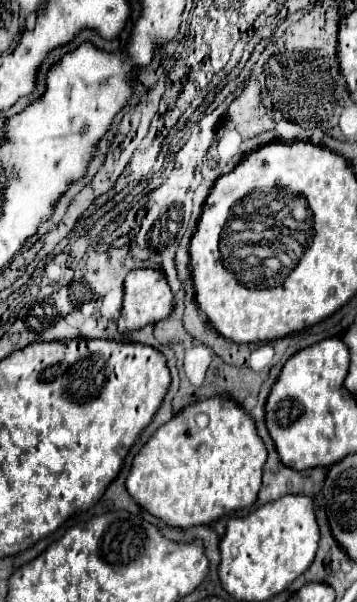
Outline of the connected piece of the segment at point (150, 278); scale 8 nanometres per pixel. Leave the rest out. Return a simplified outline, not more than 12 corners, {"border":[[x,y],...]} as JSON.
{"border":[[162,271],[124,281],[120,333],[158,323],[174,309]]}

